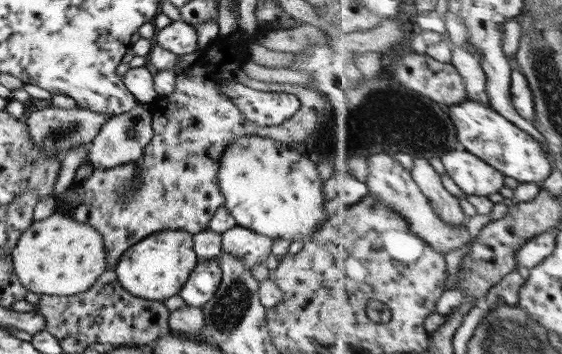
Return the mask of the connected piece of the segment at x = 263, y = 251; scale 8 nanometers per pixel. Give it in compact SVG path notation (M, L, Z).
M234 225L221 234L221 252L236 255L248 269L266 262L272 245L270 237L243 226Z

